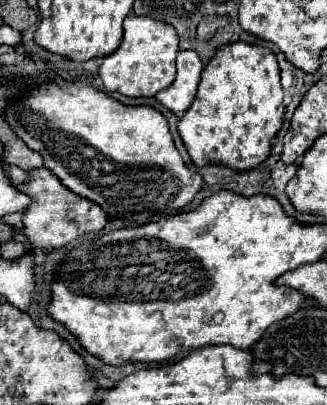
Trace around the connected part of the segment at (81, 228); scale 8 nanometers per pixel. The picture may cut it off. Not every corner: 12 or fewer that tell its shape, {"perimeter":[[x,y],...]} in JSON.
{"perimeter":[[48,168],[20,184],[34,200],[24,234],[34,248],[62,248],[106,226],[92,200]]}

